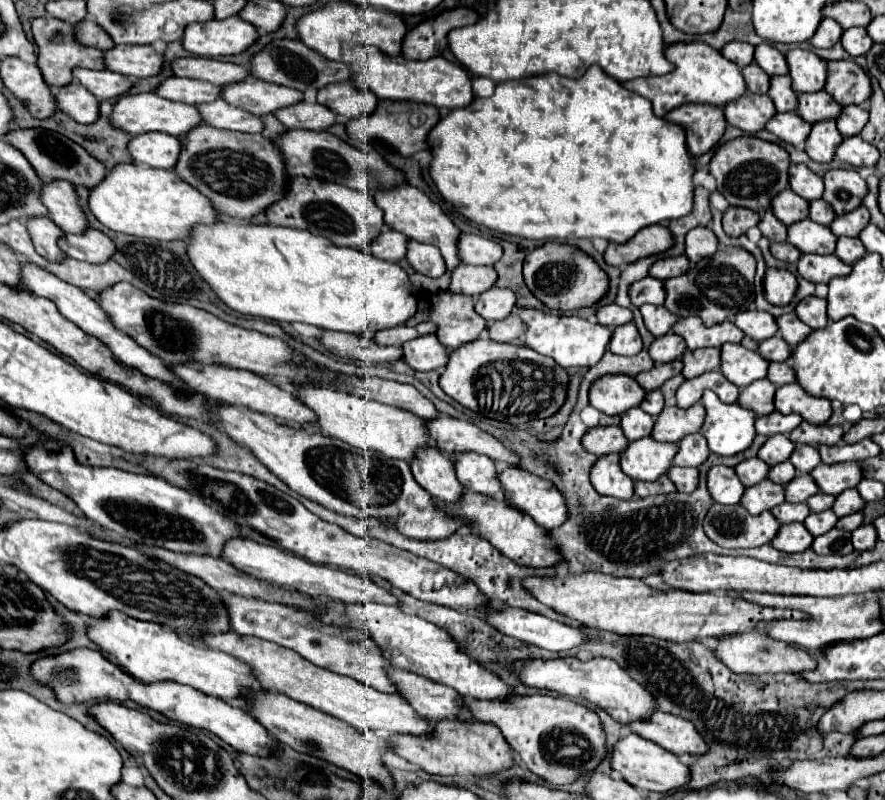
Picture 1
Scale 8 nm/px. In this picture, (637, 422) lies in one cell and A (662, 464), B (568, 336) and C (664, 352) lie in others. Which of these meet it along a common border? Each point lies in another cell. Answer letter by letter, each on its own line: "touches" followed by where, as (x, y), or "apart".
A: touches (639, 438)
B: apart
C: apart

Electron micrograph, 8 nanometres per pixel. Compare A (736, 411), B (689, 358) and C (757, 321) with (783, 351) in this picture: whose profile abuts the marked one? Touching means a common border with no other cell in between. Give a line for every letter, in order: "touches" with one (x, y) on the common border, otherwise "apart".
A: apart
B: apart
C: touches (767, 338)

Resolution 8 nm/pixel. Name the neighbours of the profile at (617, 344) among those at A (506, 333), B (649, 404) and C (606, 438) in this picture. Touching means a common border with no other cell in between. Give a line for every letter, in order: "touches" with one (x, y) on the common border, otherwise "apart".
A: apart
B: apart
C: apart

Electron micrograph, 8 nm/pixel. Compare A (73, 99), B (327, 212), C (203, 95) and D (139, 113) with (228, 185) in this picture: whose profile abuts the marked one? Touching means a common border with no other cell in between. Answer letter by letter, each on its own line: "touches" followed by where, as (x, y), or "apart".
A: apart
B: touches (281, 198)
C: apart
D: touches (191, 130)

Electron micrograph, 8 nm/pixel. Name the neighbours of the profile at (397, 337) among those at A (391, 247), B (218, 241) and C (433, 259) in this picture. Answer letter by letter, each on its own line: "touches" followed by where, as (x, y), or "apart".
A: apart
B: touches (387, 328)
C: apart

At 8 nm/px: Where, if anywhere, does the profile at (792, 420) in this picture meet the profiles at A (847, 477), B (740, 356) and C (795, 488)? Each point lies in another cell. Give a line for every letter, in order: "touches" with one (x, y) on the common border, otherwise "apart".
A: apart
B: apart
C: apart

